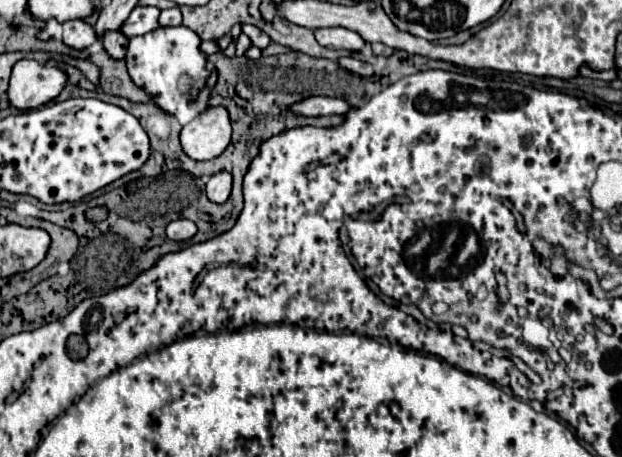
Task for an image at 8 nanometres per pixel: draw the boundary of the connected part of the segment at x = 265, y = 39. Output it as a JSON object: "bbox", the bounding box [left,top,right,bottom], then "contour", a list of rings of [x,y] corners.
{"bbox":[243,25,271,49],"contour":[[[243,25],[243,33],[245,33],[245,35],[251,39],[251,43],[253,43],[255,47],[259,47],[259,49],[265,49],[265,47],[271,43],[269,35],[263,33],[261,29],[257,29],[255,25]]]}

